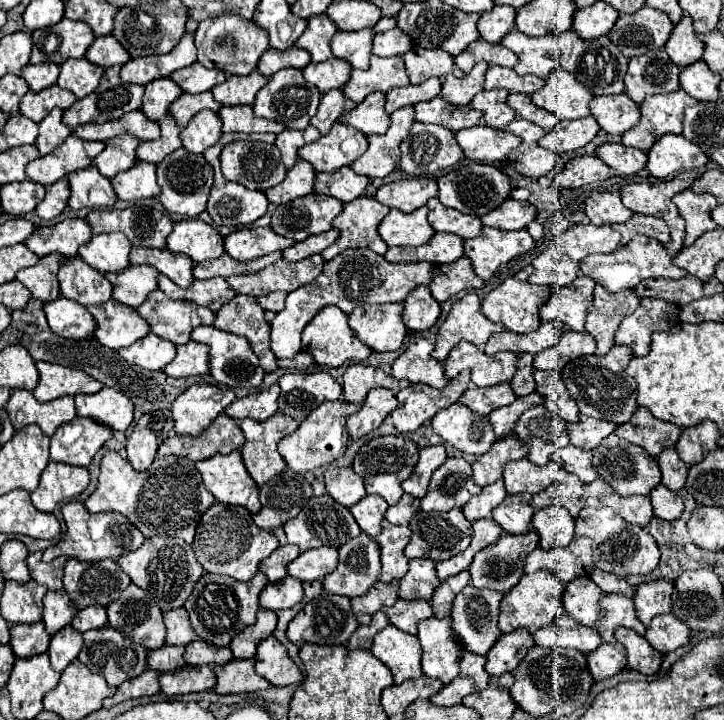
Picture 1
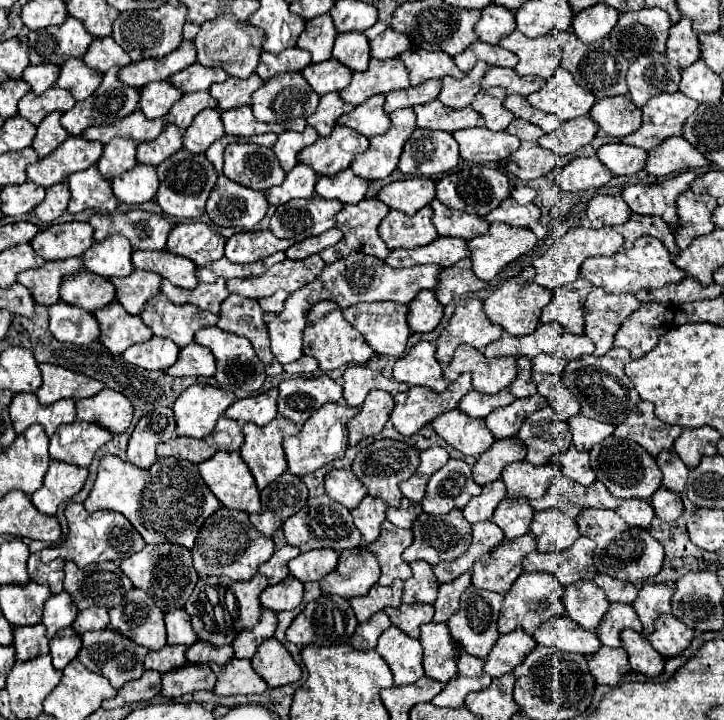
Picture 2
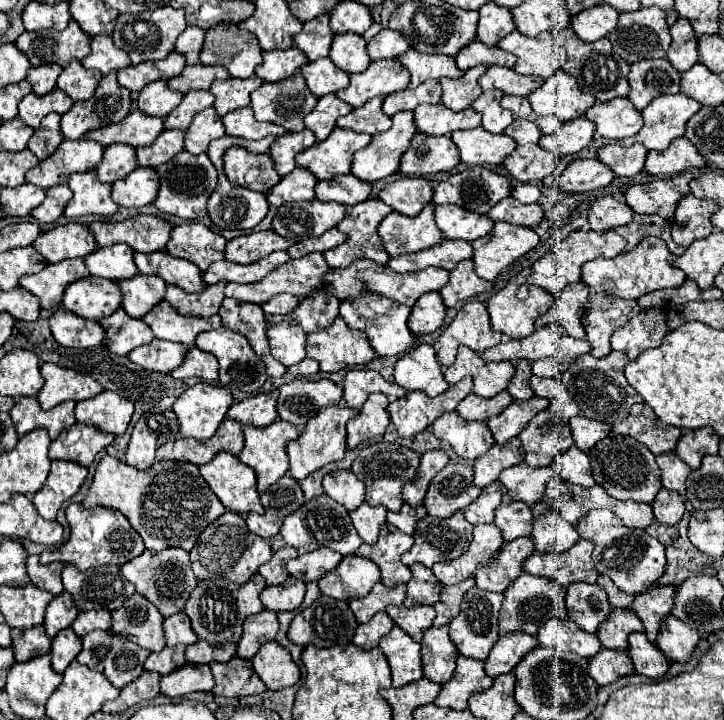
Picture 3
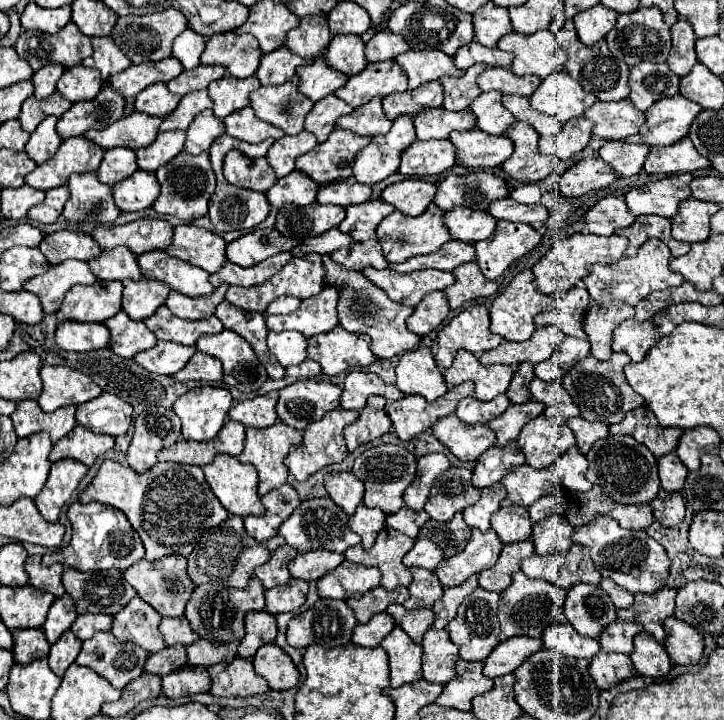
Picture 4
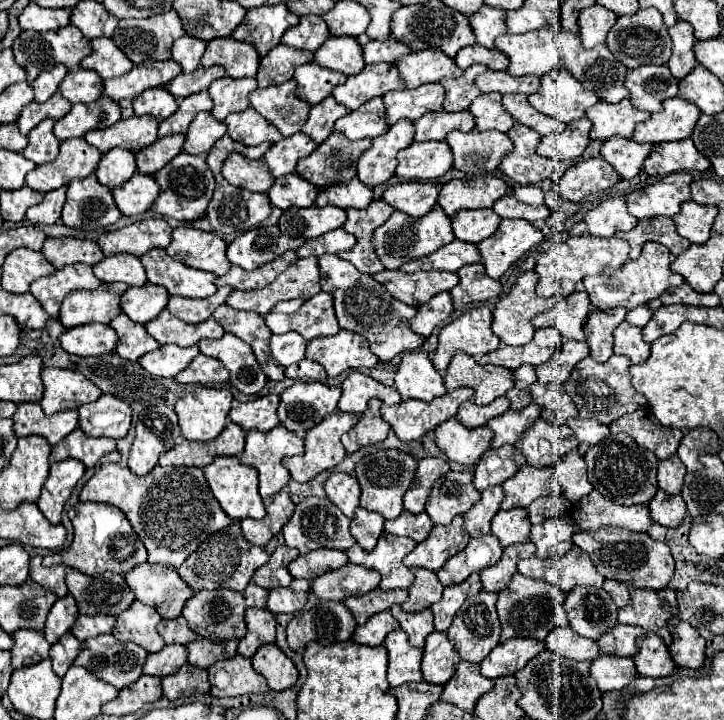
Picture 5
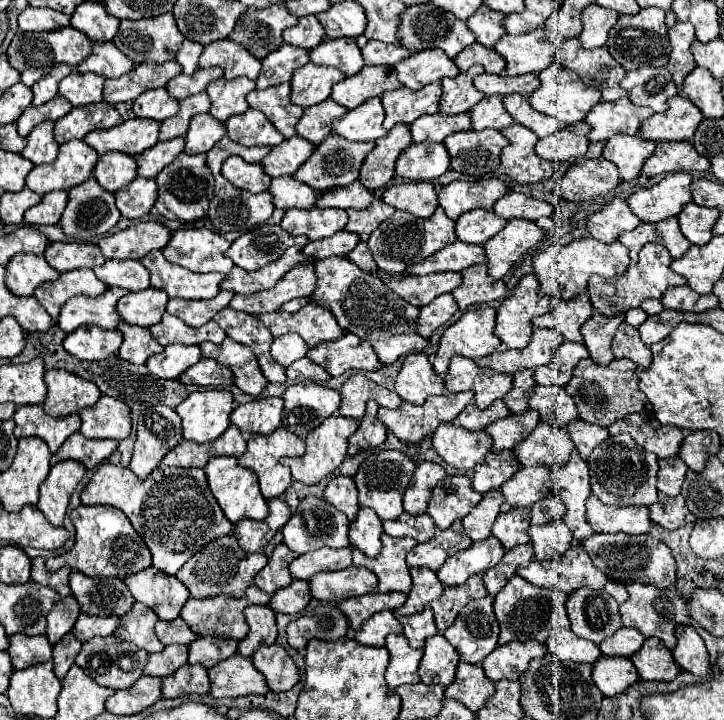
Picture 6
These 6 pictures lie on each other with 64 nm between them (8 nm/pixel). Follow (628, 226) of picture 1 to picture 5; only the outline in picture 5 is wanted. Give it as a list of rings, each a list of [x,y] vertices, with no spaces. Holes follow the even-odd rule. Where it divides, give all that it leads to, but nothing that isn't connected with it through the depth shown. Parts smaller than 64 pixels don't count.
[[[654,216],[654,218],[638,220],[636,228],[632,228],[628,232],[618,232],[618,236],[628,240],[628,244],[630,244],[630,260],[636,260],[640,256],[640,250],[642,250],[644,242],[648,242],[648,240],[664,244],[674,256],[678,256],[686,248],[690,248],[690,242],[676,234],[674,222],[668,216]]]

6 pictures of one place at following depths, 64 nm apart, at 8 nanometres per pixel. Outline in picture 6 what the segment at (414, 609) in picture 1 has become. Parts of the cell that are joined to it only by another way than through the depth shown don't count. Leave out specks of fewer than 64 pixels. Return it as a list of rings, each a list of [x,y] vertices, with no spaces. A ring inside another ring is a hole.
[[[430,606],[412,616],[398,616],[398,620],[404,626],[404,636],[410,640],[412,648],[424,648],[426,638],[438,634]]]

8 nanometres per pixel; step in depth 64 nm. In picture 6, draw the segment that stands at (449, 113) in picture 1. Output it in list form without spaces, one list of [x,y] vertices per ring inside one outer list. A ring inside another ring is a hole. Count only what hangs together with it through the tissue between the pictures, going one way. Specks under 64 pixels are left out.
[[[432,114],[432,116],[422,116],[416,120],[410,130],[412,130],[412,140],[414,142],[442,142],[448,134],[452,132],[464,132],[472,128],[470,114],[454,114],[454,116],[444,116],[444,114]]]

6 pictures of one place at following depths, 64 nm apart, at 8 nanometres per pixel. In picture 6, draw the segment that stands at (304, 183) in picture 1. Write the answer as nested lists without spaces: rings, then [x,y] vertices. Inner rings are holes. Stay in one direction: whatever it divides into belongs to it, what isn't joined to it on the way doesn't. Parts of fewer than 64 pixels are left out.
[[[294,176],[274,178],[268,192],[274,198],[274,206],[280,210],[288,208],[310,210],[316,204],[316,190],[312,190],[304,182],[298,182]]]

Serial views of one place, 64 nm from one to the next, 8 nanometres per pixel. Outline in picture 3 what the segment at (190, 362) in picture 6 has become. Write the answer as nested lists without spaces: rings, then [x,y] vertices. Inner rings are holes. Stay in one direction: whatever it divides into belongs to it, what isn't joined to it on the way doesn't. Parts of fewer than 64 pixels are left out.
[[[154,338],[152,344],[134,348],[126,358],[132,360],[134,364],[146,368],[146,370],[156,370],[156,372],[172,372],[178,368],[186,356],[186,346]]]

